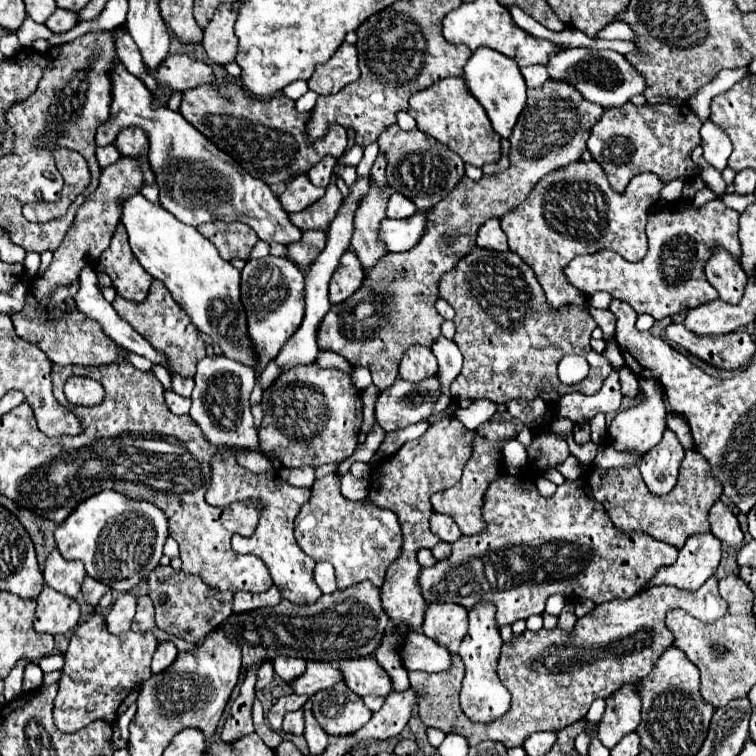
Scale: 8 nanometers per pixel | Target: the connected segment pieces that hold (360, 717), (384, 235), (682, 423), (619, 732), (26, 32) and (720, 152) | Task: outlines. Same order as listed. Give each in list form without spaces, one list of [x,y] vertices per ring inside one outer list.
[[[336,682],[330,690],[320,690],[310,696],[310,710],[330,736],[354,734],[372,716],[362,698],[352,694],[344,682]]]
[[[424,210],[424,212],[416,212],[414,216],[410,216],[406,220],[384,218],[378,238],[382,238],[382,244],[386,246],[386,250],[390,250],[390,252],[410,250],[424,234],[426,214],[428,212]]]
[[[670,412],[668,418],[666,418],[666,424],[668,424],[668,428],[678,436],[680,444],[688,450],[688,448],[692,446],[692,434],[690,434],[690,428],[686,426],[686,420],[684,420],[682,416]]]
[[[638,684],[620,686],[606,698],[606,712],[598,726],[598,740],[606,748],[614,748],[626,734],[634,732],[640,724],[640,696]]]
[[[26,18],[26,20],[22,22],[22,26],[18,28],[18,32],[16,32],[20,44],[26,46],[26,48],[30,48],[32,42],[38,40],[38,38],[50,38],[50,34],[52,34],[52,32],[50,32],[44,24],[36,24],[36,22],[30,20],[30,18]]]
[[[710,118],[706,122],[702,122],[700,128],[700,136],[702,136],[702,148],[704,148],[704,158],[718,170],[726,168],[728,156],[732,152],[732,142],[730,138],[724,134],[724,130],[714,124]]]

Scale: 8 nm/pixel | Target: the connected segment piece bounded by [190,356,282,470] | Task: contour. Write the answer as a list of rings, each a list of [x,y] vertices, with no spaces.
[[[206,356],[198,362],[198,370],[194,376],[194,390],[192,390],[192,408],[190,418],[194,424],[202,430],[202,436],[212,446],[230,446],[230,448],[246,448],[260,452],[268,458],[268,462],[274,466],[274,470],[282,468],[282,462],[276,462],[278,458],[260,450],[254,418],[250,414],[250,394],[254,388],[254,370],[250,366],[242,366],[240,362],[234,362],[226,356]]]

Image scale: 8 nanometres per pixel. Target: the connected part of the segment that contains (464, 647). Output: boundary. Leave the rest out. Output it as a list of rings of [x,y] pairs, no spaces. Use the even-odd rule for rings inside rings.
[[[478,602],[468,610],[468,634],[464,636],[458,654],[466,664],[466,676],[460,690],[460,708],[472,722],[494,722],[510,710],[510,692],[502,686],[496,674],[502,638],[496,626],[496,606],[490,602]]]

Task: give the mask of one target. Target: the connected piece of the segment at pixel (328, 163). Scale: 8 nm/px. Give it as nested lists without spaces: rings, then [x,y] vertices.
[[[330,156],[322,158],[318,164],[314,164],[314,166],[308,170],[308,178],[310,178],[310,182],[316,184],[316,186],[326,188],[326,186],[330,184],[330,180],[332,180],[334,166],[336,166],[336,160],[334,160],[334,158],[330,158]]]

